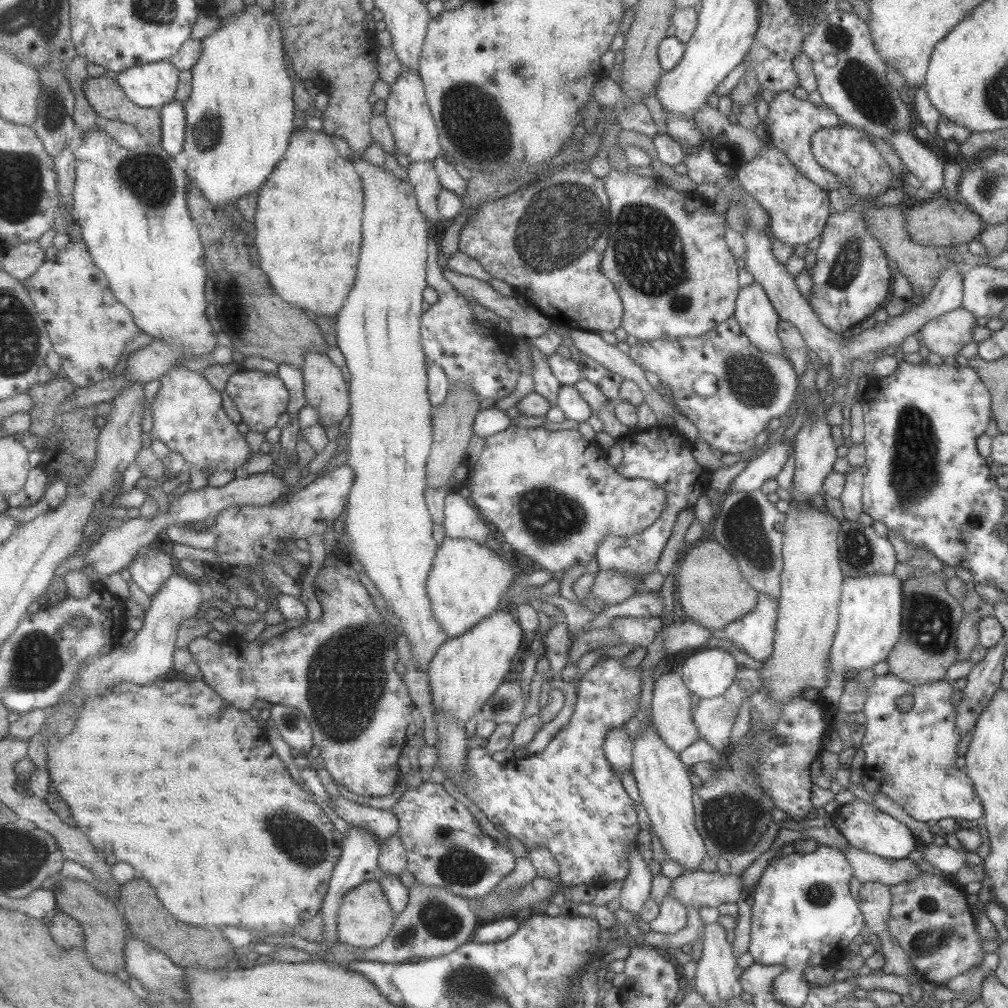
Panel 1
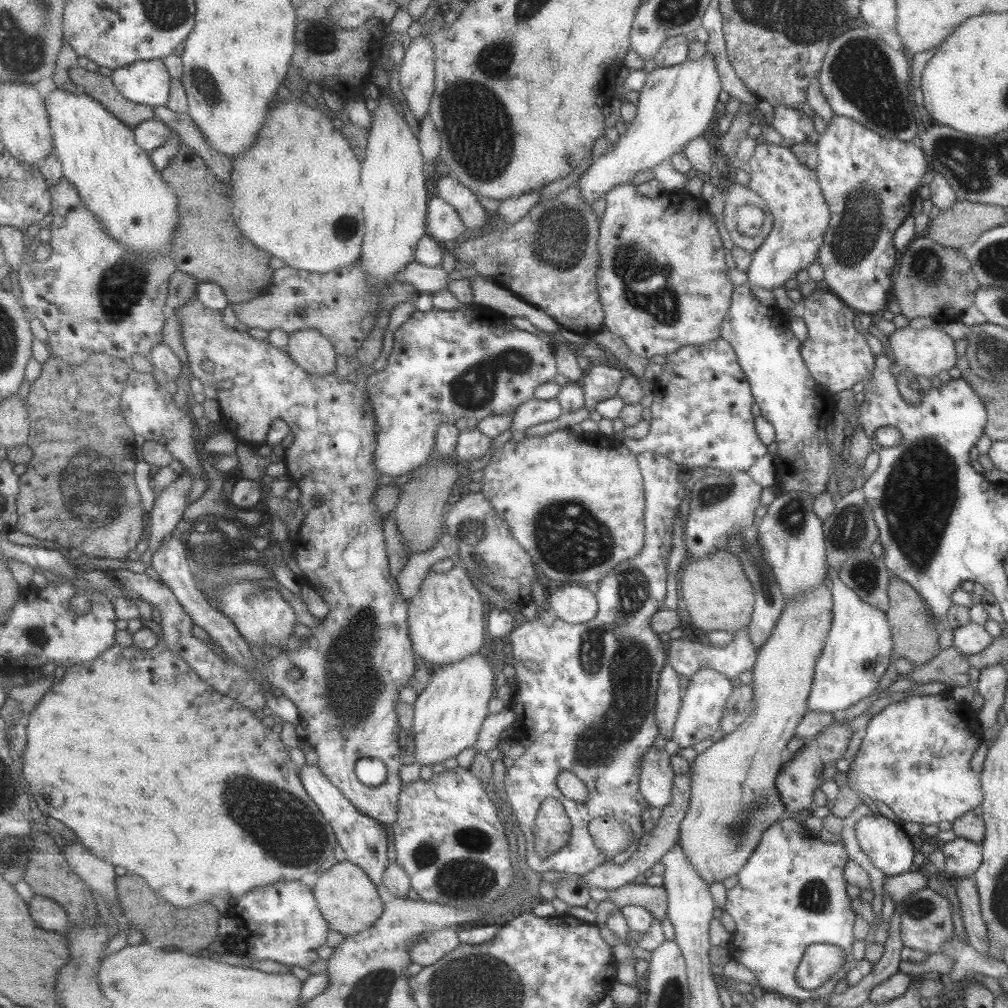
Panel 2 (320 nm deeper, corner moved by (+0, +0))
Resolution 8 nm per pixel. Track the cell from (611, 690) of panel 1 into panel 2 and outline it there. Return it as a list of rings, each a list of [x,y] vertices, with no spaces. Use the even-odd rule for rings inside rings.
[[[645,451],[636,455],[638,467],[642,474],[645,507],[644,543],[642,549],[631,559],[624,560],[611,569],[598,583],[595,593],[598,609],[588,622],[569,624],[560,618],[554,618],[547,626],[540,618],[525,622],[513,628],[503,641],[511,644],[514,658],[514,678],[516,686],[509,708],[514,714],[515,738],[519,738],[524,751],[514,759],[514,763],[504,773],[504,789],[506,797],[516,816],[517,826],[524,837],[524,852],[527,867],[537,873],[553,871],[565,873],[567,876],[583,877],[589,875],[591,869],[611,861],[614,864],[625,863],[640,844],[645,834],[642,829],[641,812],[648,805],[640,793],[638,784],[642,756],[657,738],[658,728],[654,719],[656,690],[661,667],[665,663],[666,644],[659,641],[657,634],[649,628],[650,618],[654,612],[662,608],[665,600],[666,561],[671,548],[671,526],[676,508],[684,510],[688,494],[685,484],[677,481],[679,473],[689,470],[679,467],[666,456]],[[523,660],[530,660],[539,666],[537,673],[531,673],[523,667]],[[559,772],[572,772],[588,790],[585,802],[569,800],[556,787]],[[546,797],[555,797],[563,806],[570,818],[571,836],[564,846],[549,854],[547,858],[537,858],[533,846],[533,823],[540,802]],[[611,815],[622,820],[634,834],[629,848],[621,851],[613,858],[600,854],[593,845],[586,826],[596,816]]]

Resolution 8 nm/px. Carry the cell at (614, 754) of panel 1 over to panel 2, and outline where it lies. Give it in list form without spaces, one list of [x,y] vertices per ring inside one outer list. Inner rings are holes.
[[[651,745],[642,756],[638,784],[648,805],[662,809],[670,802],[674,775],[670,755],[664,749],[658,750]]]

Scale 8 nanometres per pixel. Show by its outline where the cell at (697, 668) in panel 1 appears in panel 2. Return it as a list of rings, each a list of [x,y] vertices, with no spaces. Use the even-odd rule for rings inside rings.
[[[700,668],[688,678],[688,686],[682,697],[671,738],[683,748],[693,746],[700,740],[711,738],[720,729],[719,721],[723,714],[722,710],[733,688],[729,678],[710,668]]]

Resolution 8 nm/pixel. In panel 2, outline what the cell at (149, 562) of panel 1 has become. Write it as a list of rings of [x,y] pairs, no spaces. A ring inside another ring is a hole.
[[[182,473],[167,490],[162,490],[155,498],[150,516],[151,532],[149,532],[149,546],[153,554],[167,535],[177,533],[175,528],[179,524],[183,509],[186,508],[185,500],[191,489],[191,480],[188,474]]]

